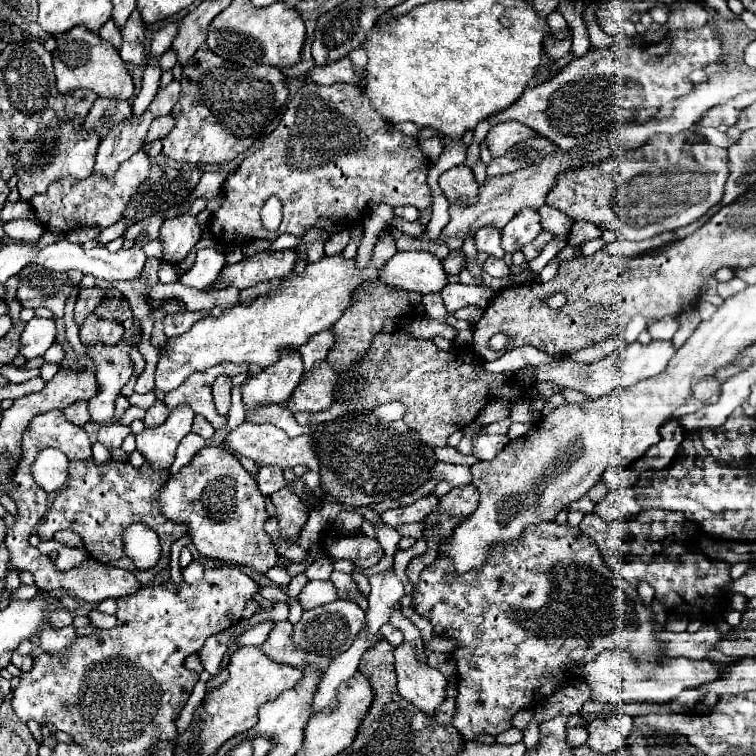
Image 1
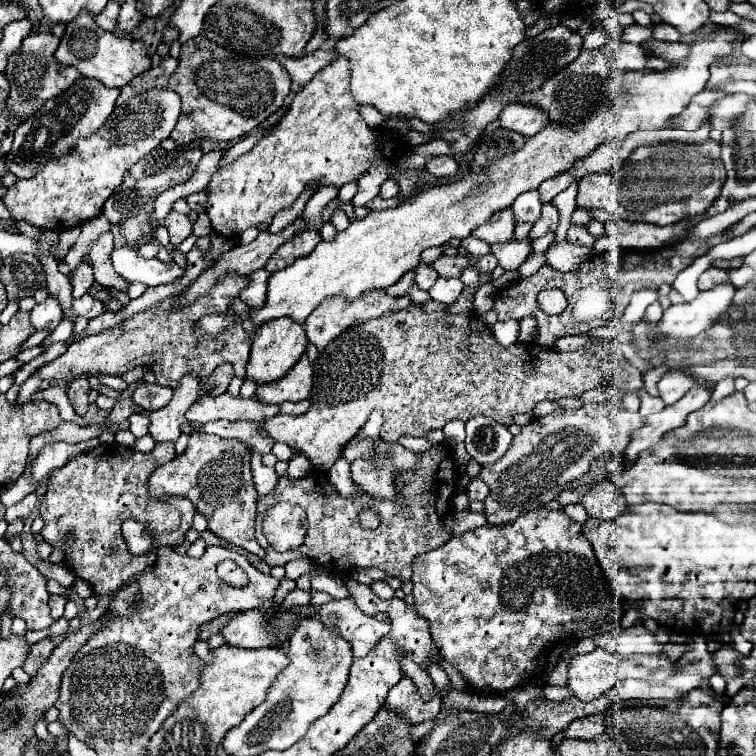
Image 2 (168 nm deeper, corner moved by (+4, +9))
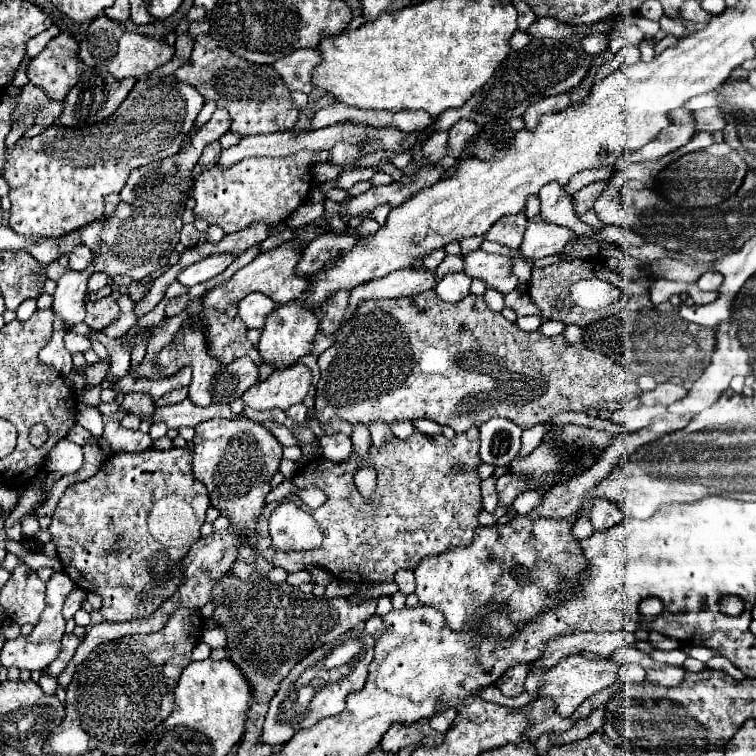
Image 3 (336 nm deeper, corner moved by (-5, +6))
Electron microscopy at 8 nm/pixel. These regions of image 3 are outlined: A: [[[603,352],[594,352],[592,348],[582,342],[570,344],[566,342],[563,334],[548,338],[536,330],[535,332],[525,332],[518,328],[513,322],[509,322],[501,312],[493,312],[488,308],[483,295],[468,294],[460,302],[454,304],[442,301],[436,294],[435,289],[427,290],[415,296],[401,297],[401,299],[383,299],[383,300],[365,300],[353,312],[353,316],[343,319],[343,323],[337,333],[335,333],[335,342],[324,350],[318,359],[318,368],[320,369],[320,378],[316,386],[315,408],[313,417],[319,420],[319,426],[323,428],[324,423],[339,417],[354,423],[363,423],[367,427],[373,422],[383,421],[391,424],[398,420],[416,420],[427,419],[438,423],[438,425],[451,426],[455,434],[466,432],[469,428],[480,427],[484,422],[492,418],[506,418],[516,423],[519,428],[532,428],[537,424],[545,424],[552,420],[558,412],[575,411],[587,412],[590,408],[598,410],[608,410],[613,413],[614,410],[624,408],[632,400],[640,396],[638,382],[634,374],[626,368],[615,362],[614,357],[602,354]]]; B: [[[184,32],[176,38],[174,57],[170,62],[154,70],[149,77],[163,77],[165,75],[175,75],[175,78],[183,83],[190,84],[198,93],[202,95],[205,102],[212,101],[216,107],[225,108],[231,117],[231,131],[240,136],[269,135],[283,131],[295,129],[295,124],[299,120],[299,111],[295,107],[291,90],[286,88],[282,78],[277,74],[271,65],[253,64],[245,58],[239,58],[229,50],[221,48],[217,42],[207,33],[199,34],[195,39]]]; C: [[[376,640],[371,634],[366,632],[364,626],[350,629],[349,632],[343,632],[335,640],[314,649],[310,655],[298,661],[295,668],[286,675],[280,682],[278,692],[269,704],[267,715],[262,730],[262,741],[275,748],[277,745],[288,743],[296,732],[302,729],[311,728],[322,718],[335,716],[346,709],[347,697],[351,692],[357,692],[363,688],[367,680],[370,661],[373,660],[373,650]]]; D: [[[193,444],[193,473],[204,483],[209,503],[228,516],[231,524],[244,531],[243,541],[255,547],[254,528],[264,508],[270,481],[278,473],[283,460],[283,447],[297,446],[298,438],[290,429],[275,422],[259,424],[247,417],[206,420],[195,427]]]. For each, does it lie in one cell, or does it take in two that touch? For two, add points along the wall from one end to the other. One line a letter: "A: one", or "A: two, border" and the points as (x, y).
A: one
B: two, border (194, 39), (189, 57), (175, 74)
C: one
D: two, border (261, 425), (273, 435), (283, 446)

